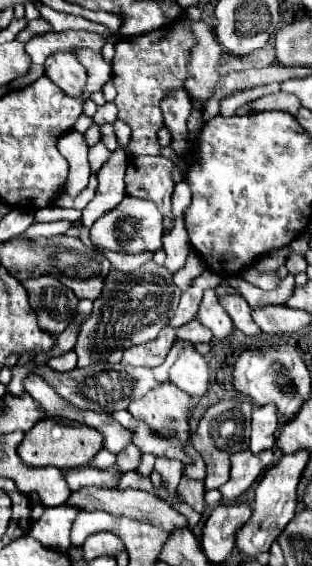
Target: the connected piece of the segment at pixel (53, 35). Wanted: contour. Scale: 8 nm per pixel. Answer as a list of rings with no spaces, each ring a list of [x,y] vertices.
[[[64,30],[64,32],[48,32],[44,36],[36,36],[30,42],[26,42],[26,54],[30,56],[32,64],[44,64],[46,58],[58,50],[72,50],[72,48],[92,48],[94,52],[100,52],[104,46],[104,38],[96,32],[84,32],[84,30]]]

